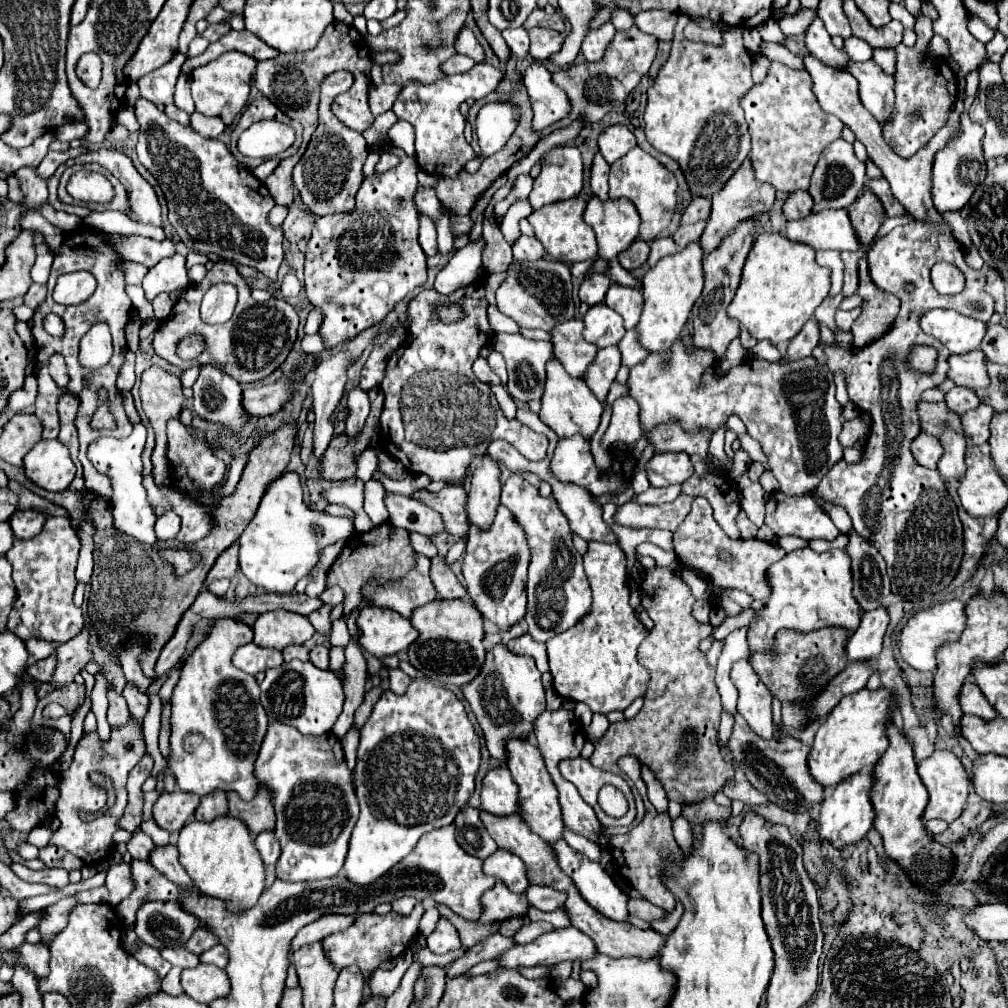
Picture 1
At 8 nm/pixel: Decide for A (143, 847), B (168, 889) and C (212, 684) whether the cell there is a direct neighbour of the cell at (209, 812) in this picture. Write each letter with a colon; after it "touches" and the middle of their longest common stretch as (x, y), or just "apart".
A: apart
B: apart
C: touches (213, 790)

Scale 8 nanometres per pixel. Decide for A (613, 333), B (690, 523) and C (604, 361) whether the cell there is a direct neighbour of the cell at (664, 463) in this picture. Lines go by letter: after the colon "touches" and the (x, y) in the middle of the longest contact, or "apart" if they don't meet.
A: apart
B: apart
C: apart

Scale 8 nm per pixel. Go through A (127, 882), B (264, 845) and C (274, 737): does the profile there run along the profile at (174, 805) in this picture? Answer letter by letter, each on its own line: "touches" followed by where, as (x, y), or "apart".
A: apart
B: apart
C: apart

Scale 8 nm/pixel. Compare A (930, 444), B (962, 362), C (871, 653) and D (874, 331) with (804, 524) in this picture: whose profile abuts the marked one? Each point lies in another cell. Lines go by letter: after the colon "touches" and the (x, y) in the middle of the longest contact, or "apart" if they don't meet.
A: apart
B: apart
C: apart
D: apart

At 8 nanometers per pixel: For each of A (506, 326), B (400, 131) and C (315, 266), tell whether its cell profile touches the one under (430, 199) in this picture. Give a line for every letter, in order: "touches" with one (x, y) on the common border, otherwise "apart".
A: apart
B: apart
C: touches (415, 202)

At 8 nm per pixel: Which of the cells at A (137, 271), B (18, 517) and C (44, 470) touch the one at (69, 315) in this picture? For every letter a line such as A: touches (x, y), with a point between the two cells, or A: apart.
A: touches (123, 271)
B: apart
C: touches (48, 438)

